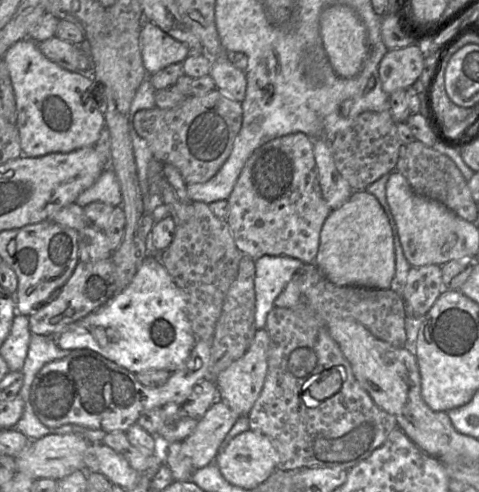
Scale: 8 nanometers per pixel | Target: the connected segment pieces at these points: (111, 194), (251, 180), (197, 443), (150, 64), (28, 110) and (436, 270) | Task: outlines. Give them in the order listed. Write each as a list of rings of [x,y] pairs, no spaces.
[[[106,168],[97,181],[77,197],[75,203],[85,207],[95,201],[108,203],[114,207],[121,206],[121,187],[112,168]]]
[[[296,132],[274,138],[257,148],[245,163],[227,199],[227,222],[236,247],[253,260],[263,256],[289,256],[303,264],[314,263],[320,243],[321,228],[332,211],[323,198],[318,182],[313,152],[314,140]]]
[[[218,399],[206,411],[192,433],[182,441],[182,452],[191,459],[195,469],[202,468],[215,461],[218,453],[221,451],[222,442],[239,417],[221,399]]]
[[[149,21],[142,23],[139,43],[142,62],[148,77],[170,64],[181,64],[189,55],[189,48],[185,44]]]
[[[25,38],[13,44],[4,54],[3,59],[6,63],[7,69],[9,71],[11,83],[13,86],[13,91],[15,95],[16,102],[16,126],[19,133],[20,146],[23,155],[27,157],[40,157],[49,153],[67,153],[79,148],[94,146],[99,138],[100,131],[105,126],[105,102],[101,96],[99,89],[96,88],[96,84],[93,77],[89,73],[75,73],[62,69],[54,62],[46,58],[39,50],[38,43],[31,40],[30,38]]]
[[[425,265],[422,267],[411,267],[407,275],[406,283],[402,288],[402,298],[406,304],[406,317],[408,314],[409,316],[423,318],[440,294],[446,290],[449,289],[444,288],[441,266]]]

